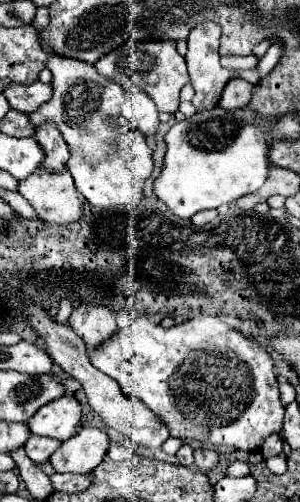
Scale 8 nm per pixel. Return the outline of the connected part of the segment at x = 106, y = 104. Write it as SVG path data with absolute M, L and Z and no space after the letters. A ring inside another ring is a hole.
M47 50L47 68L53 74L51 100L33 114L29 114L29 118L35 126L39 126L39 122L53 120L59 126L69 148L79 150L91 160L105 158L109 154L109 144L117 136L117 132L107 124L107 118L117 118L121 114L121 104L125 96L123 86L119 86L111 78L101 76L93 64L55 54L53 50Z

